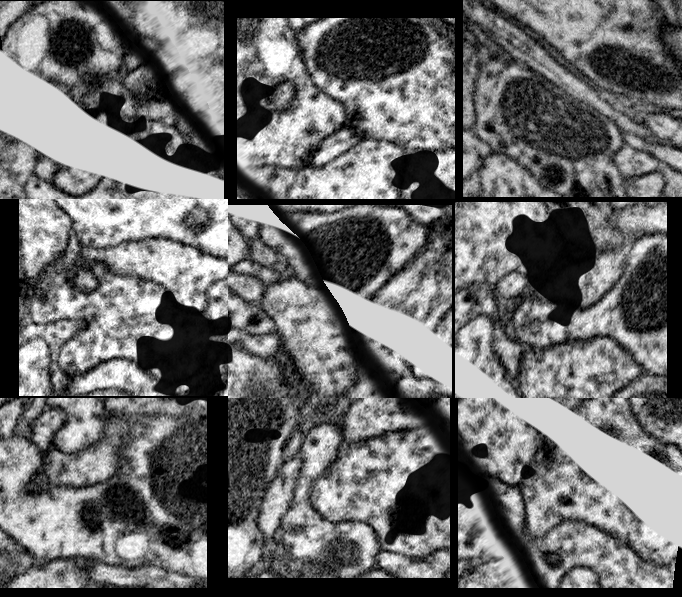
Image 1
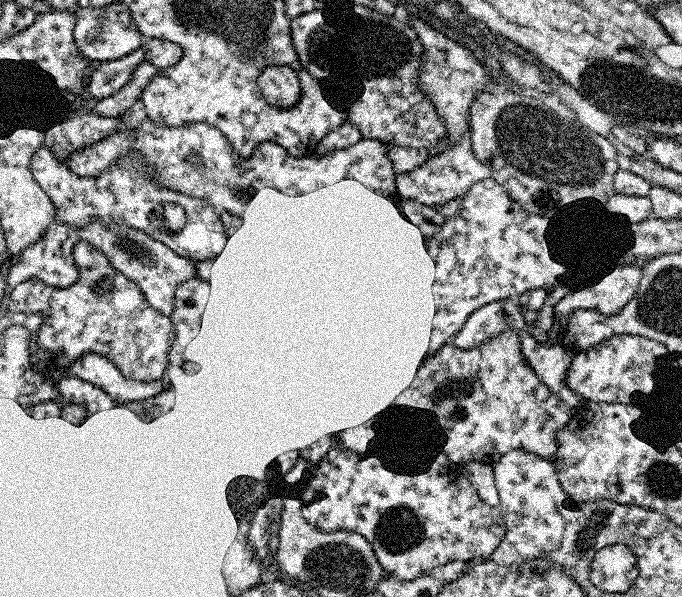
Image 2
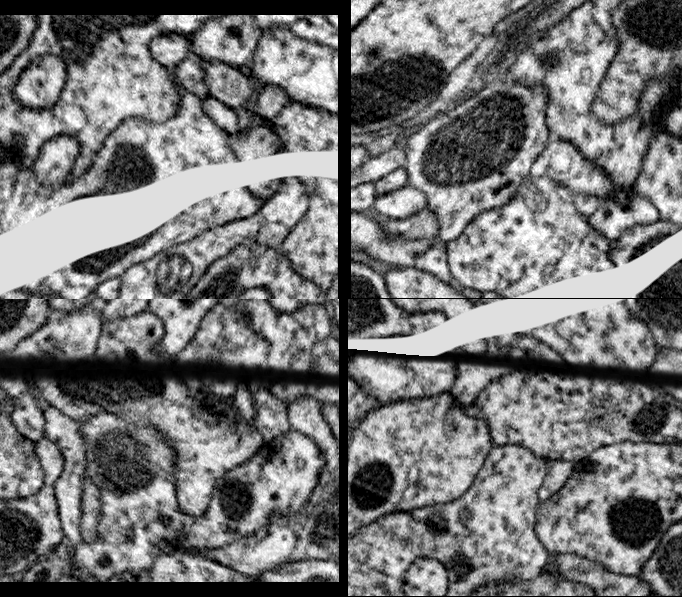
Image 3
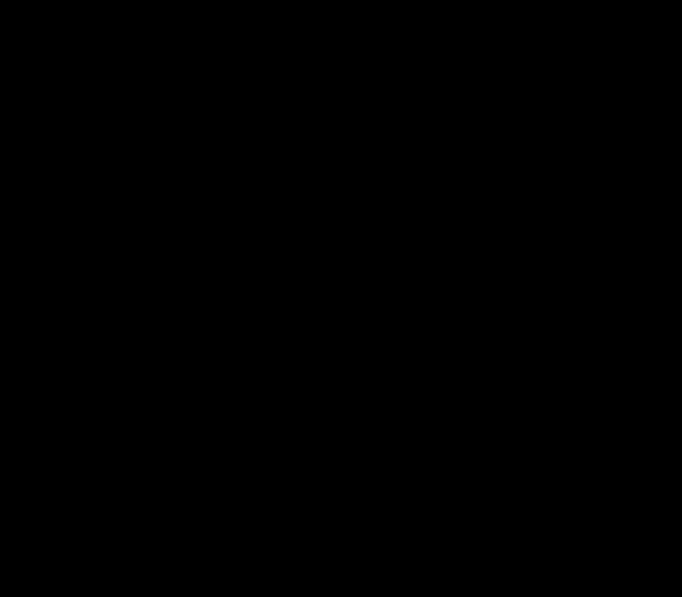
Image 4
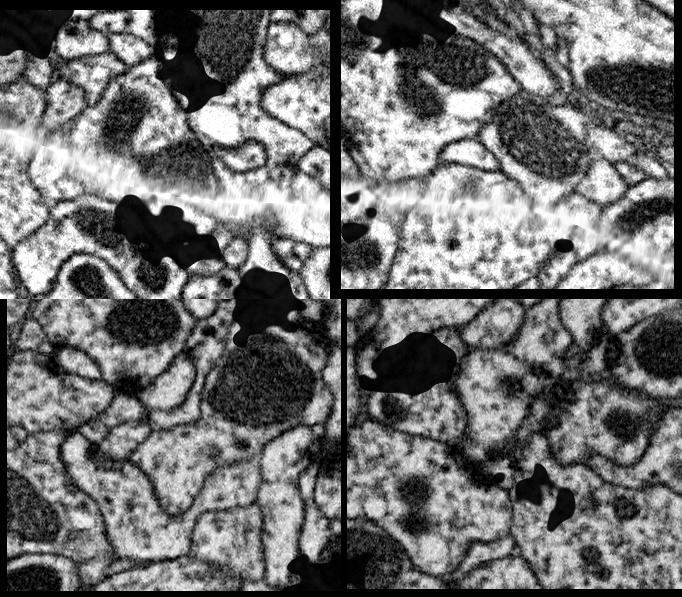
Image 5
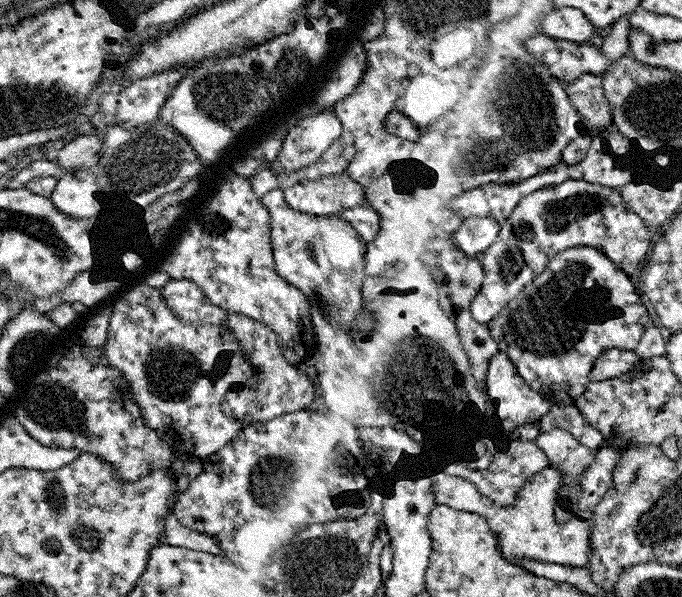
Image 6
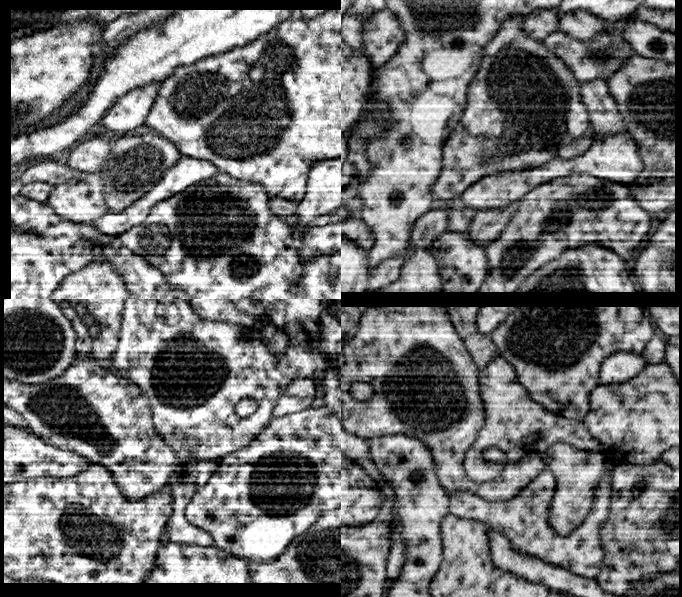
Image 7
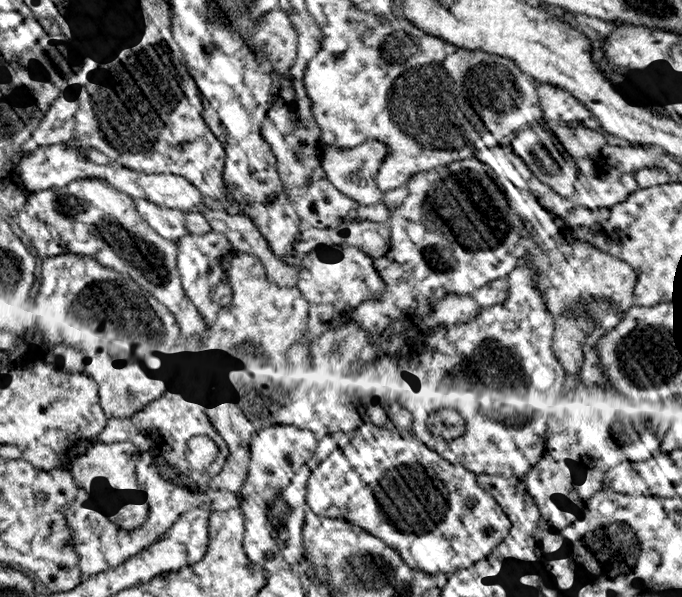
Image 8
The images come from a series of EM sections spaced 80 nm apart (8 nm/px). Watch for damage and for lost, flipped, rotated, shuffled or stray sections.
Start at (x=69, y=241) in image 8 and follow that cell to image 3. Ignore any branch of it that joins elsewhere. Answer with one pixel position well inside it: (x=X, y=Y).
(x=183, y=300)

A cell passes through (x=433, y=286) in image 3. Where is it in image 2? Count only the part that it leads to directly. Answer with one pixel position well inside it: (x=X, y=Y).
(x=607, y=291)

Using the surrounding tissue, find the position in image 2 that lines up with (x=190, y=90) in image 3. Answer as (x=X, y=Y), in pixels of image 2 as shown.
(x=139, y=86)

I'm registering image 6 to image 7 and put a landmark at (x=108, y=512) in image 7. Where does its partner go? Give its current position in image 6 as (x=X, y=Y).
(x=92, y=506)

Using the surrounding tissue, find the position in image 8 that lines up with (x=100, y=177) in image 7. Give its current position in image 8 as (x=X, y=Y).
(x=582, y=165)

